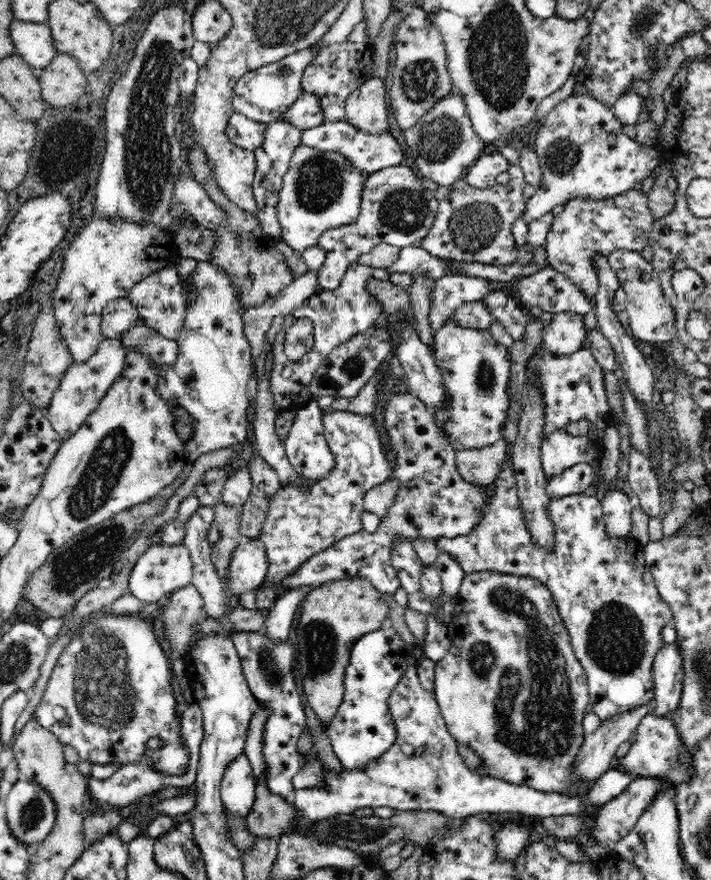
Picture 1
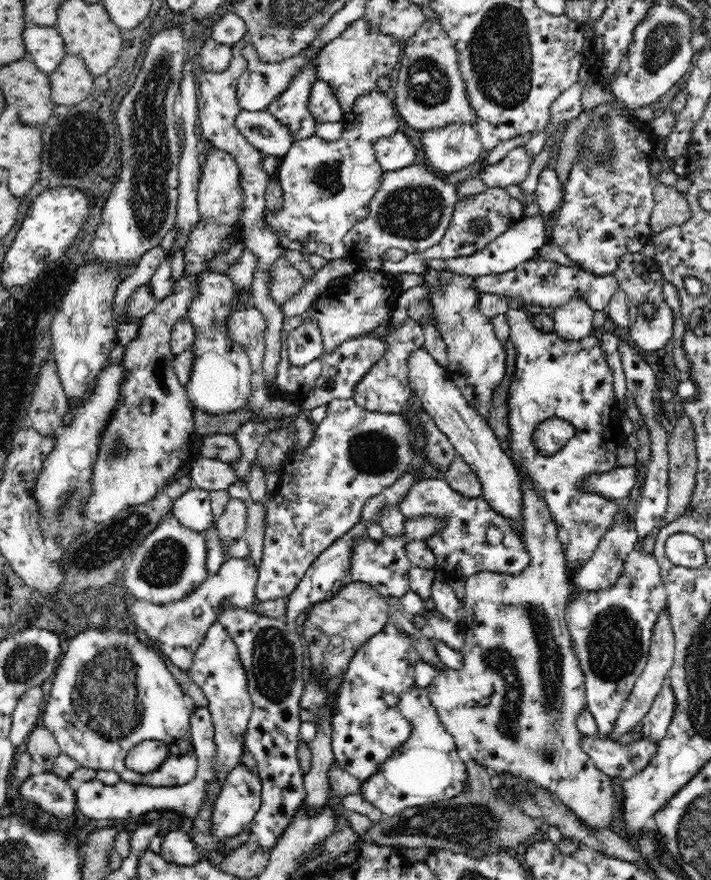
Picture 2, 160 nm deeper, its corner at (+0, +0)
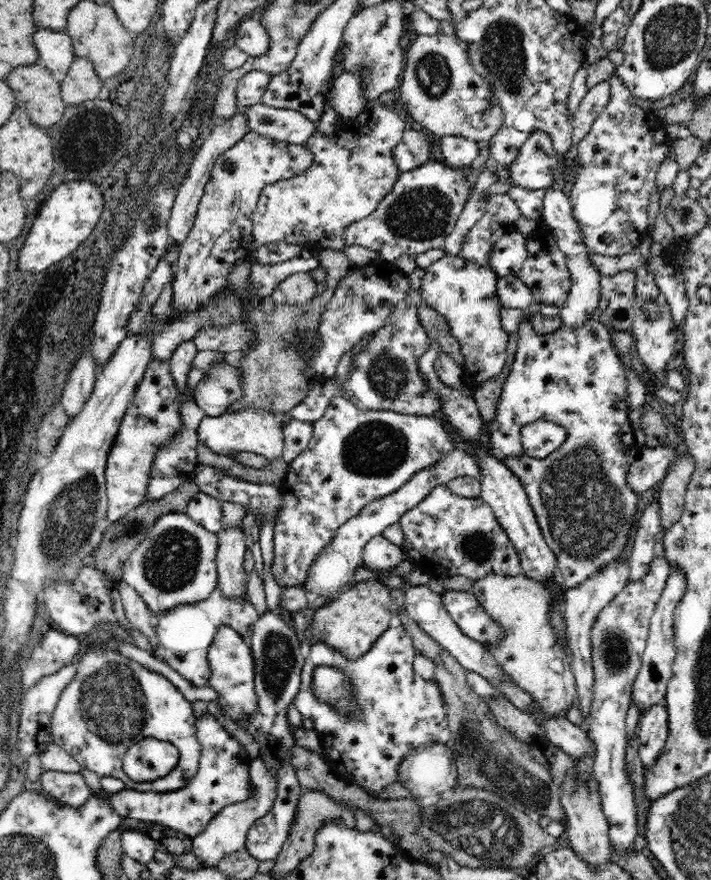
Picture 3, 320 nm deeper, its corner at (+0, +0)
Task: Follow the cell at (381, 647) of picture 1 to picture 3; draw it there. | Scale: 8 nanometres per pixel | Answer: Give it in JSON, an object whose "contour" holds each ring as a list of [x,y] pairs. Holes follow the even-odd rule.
{"contour":[[[399,623],[390,625],[388,630],[380,634],[380,638],[376,638],[372,648],[356,660],[344,657],[340,651],[328,647],[322,641],[306,647],[301,685],[293,703],[302,716],[310,718],[314,723],[313,728],[321,738],[324,760],[328,763],[329,770],[339,779],[380,794],[388,784],[397,782],[398,766],[406,754],[412,754],[425,743],[439,742],[440,732],[447,726],[445,698],[436,680],[424,680],[414,670],[414,659],[418,653],[414,641]],[[319,666],[331,666],[344,673],[345,682],[350,681],[352,697],[356,697],[356,712],[335,710],[335,706],[320,702],[319,698],[314,696],[312,675]]]}

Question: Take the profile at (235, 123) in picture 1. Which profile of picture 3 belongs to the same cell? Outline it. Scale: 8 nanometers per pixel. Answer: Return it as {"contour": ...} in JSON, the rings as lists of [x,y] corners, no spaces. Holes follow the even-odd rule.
{"contour":[[[260,102],[252,106],[241,107],[246,119],[248,119],[248,129],[274,141],[284,141],[290,144],[306,145],[306,142],[317,132],[317,124],[308,119],[304,114],[296,110],[286,108],[276,108],[266,106]]]}

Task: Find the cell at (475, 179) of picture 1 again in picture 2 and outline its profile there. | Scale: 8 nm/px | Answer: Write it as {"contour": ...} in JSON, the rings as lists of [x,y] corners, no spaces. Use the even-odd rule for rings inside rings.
{"contour":[[[518,146],[513,148],[511,152],[501,162],[494,166],[487,163],[482,165],[480,178],[488,187],[506,188],[510,184],[520,186],[530,172],[535,158],[528,156],[526,148]]]}

